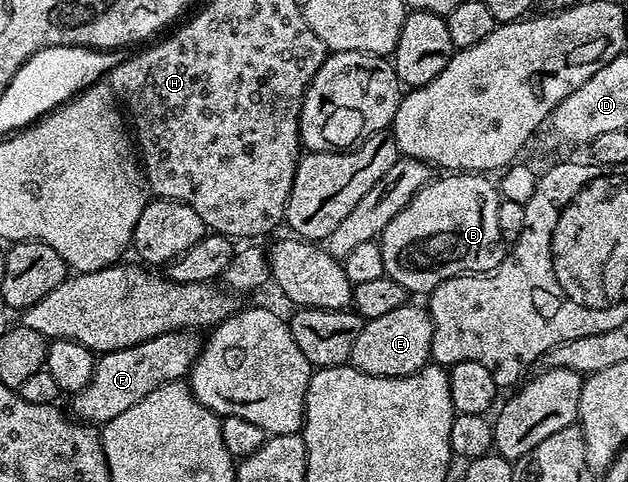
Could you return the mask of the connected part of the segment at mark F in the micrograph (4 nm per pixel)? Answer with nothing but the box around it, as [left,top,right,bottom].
[73,329,203,425]

